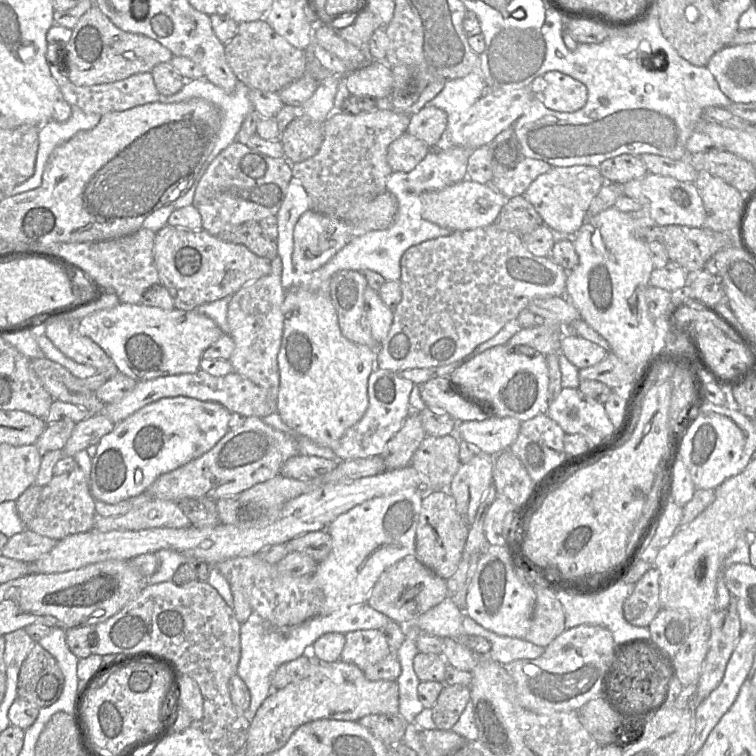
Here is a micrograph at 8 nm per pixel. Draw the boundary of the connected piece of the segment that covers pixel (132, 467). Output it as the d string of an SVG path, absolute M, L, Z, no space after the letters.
M189 397L163 398L138 410L103 436L92 461L89 489L97 501L117 504L143 494L162 474L171 472L211 450L230 430L231 413L224 406Z

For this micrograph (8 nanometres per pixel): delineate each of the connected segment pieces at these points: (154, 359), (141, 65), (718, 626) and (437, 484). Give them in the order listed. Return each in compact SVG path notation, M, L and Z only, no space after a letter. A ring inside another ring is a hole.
M121 303L114 308L91 313L80 321L78 331L106 352L116 364L119 374L137 381L198 371L203 353L224 334L212 319L197 310L164 310L141 303Z
M96 5L89 9L72 29L72 36L65 46L68 79L76 86L92 86L124 80L134 74L151 73L153 68L164 62L171 62L173 53L145 35L126 32L118 28Z
M735 597L723 610L714 610L708 617L711 628L709 649L697 682L697 704L720 684L727 663L741 636L741 623Z
M456 434L426 436L413 455L411 465L420 474L423 494L447 489L462 464Z

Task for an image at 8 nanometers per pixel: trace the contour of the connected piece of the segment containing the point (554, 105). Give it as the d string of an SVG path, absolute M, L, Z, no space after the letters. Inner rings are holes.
M549 71L543 75L545 88L541 99L545 106L557 112L575 112L584 107L588 99L586 86L559 71Z

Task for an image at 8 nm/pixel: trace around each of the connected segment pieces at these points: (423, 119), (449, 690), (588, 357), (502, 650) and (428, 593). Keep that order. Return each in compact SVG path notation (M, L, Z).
M424 106L410 115L408 134L423 140L430 148L438 147L444 140L447 128L447 113L434 106Z
M444 686L432 708L432 717L437 729L451 730L470 700L470 686Z
M565 328L561 338L561 352L574 366L581 369L596 365L606 357L608 351Z
M469 616L464 617L463 627L469 636L478 635L486 638L491 643L489 657L502 665L515 660L536 659L545 652L544 647L535 645L525 639L501 636L487 630Z
M406 556L380 575L370 592L367 604L396 623L412 623L446 597L447 580L423 565L415 556Z

